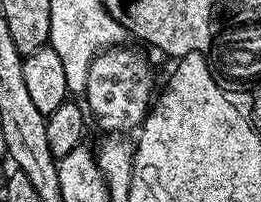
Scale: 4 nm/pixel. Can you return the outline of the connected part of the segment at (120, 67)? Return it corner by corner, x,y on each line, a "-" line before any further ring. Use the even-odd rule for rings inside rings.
127,47
107,48
95,57
89,68
85,93
88,104
86,107
89,112
91,107
96,122
107,134
131,134
142,128
143,119
151,110
153,93
156,91
150,62
137,49

